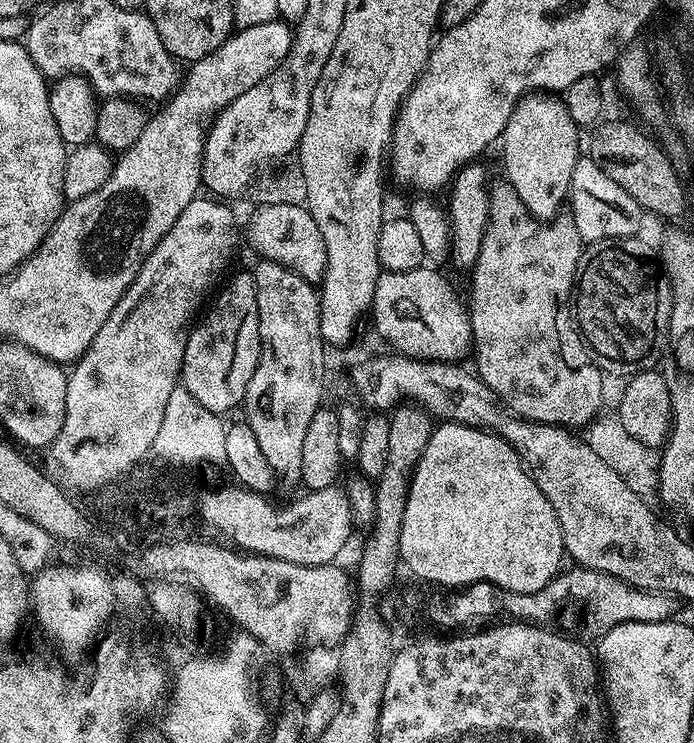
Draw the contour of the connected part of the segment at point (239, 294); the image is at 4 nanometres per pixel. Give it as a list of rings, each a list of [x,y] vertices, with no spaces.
[[[251,271],[240,272],[237,276],[227,277],[228,285],[215,293],[216,301],[204,316],[204,321],[188,333],[186,354],[182,369],[182,387],[194,396],[207,410],[227,414],[231,408],[239,409],[244,403],[246,386],[258,366],[260,357],[260,323],[258,322],[258,302],[256,301],[256,277]]]

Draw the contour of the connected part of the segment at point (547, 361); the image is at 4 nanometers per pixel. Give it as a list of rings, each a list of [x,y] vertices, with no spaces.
[[[501,182],[500,185],[493,187],[490,192],[492,206],[488,215],[489,225],[486,234],[482,240],[482,250],[478,254],[472,275],[472,304],[470,300],[470,319],[472,322],[472,343],[474,345],[474,356],[476,352],[475,375],[494,394],[499,398],[501,405],[509,413],[515,414],[521,420],[532,420],[535,424],[558,424],[561,428],[569,430],[583,429],[595,420],[601,411],[600,403],[604,400],[604,380],[605,373],[601,372],[595,364],[592,363],[592,357],[580,338],[577,325],[574,323],[573,313],[570,311],[570,301],[574,296],[574,285],[576,283],[576,267],[580,261],[580,253],[584,251],[586,242],[578,234],[578,226],[574,226],[571,215],[560,214],[551,222],[541,222],[534,219],[526,210],[522,198],[513,190],[511,184]]]

